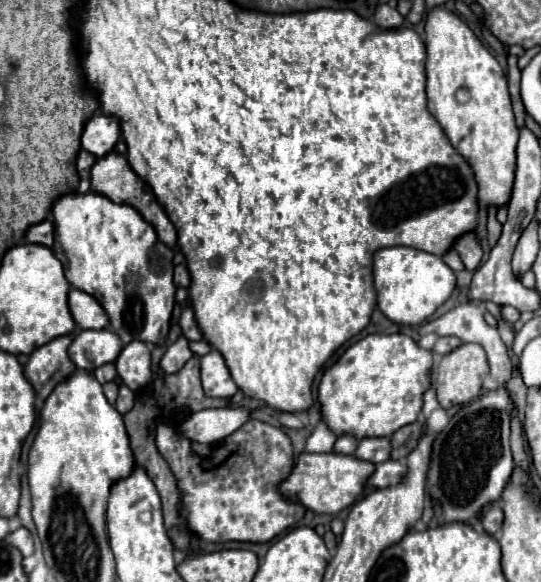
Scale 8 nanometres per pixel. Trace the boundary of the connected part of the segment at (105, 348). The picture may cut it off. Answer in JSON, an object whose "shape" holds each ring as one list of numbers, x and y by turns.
{"shape":[[82,330,72,340,68,354,76,368,96,370,102,364,114,362,122,350,118,334,112,330]]}

